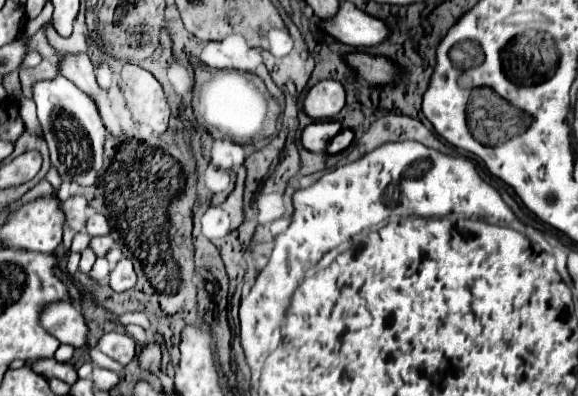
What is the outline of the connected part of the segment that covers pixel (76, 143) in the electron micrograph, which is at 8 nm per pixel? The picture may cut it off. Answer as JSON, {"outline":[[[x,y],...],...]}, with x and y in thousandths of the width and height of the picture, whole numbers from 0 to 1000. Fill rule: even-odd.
{"outline":[[[100,189],[90,205],[69,205],[59,215],[59,260],[66,270],[66,306],[87,371],[90,417],[104,437],[107,457],[125,457],[125,437],[131,432],[135,467],[163,467],[180,417],[183,326],[159,250],[125,205]]]}

